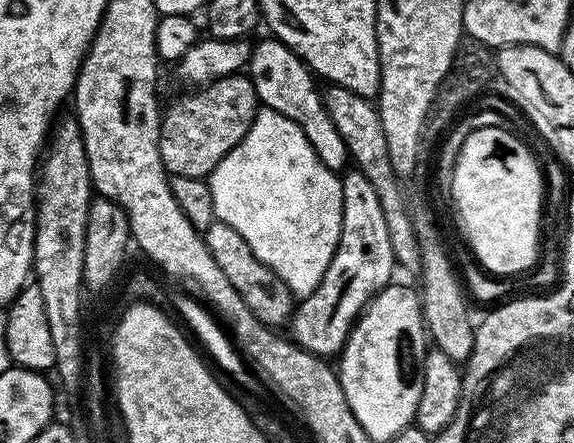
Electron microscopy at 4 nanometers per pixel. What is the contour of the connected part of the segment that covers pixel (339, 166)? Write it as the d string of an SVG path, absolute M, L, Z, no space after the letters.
M275 38L267 39L257 39L253 43L250 62L246 69L246 75L252 79L257 101L263 107L290 118L290 122L297 124L302 134L306 134L310 146L314 146L314 154L318 154L320 161L331 172L343 173L350 164L346 142L342 142L338 126L334 126L334 122L330 122L330 114L326 114L321 89L316 89L317 77L302 57L294 50L290 50L290 46Z

